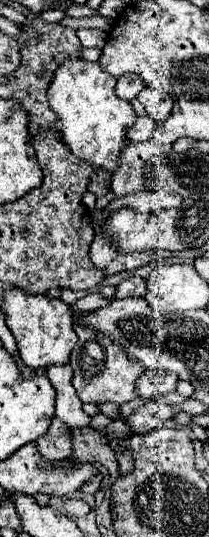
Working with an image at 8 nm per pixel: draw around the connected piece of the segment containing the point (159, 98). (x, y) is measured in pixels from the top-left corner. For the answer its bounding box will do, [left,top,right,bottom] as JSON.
[138,85,174,123]

